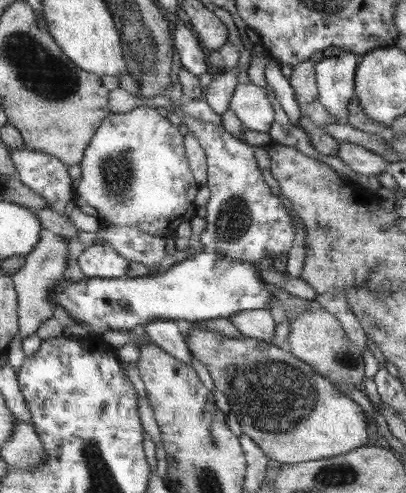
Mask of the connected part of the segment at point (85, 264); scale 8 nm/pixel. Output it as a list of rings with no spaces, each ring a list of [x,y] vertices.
[[[104,242],[86,246],[78,256],[79,264],[86,278],[126,278],[129,274],[128,260]]]

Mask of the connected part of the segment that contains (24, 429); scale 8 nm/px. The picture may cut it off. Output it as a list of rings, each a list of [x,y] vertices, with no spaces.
[[[18,420],[12,440],[2,446],[1,456],[16,470],[18,468],[36,470],[40,464],[46,463],[44,443],[38,432],[31,424]]]

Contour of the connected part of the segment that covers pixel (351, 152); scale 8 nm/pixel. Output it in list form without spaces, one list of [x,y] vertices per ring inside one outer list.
[[[341,143],[338,158],[355,173],[366,176],[381,175],[390,165],[383,156],[352,143]]]

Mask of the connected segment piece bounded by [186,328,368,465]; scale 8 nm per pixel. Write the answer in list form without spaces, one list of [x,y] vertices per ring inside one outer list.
[[[202,328],[194,329],[188,333],[186,336],[186,342],[193,356],[200,360],[200,362],[206,366],[208,372],[210,372],[215,388],[227,396],[230,410],[232,411],[232,414],[236,415],[244,434],[252,438],[252,440],[260,446],[269,460],[276,460],[276,462],[286,465],[298,464],[328,458],[328,456],[338,457],[350,453],[354,449],[359,449],[366,444],[366,440],[368,440],[368,430],[366,430],[366,420],[364,420],[362,408],[360,408],[354,400],[345,395],[342,389],[338,389],[335,383],[315,371],[308,363],[300,360],[300,358],[296,358],[296,356],[290,351],[284,351],[271,344],[269,341],[244,336],[241,336],[240,338],[231,338]]]

